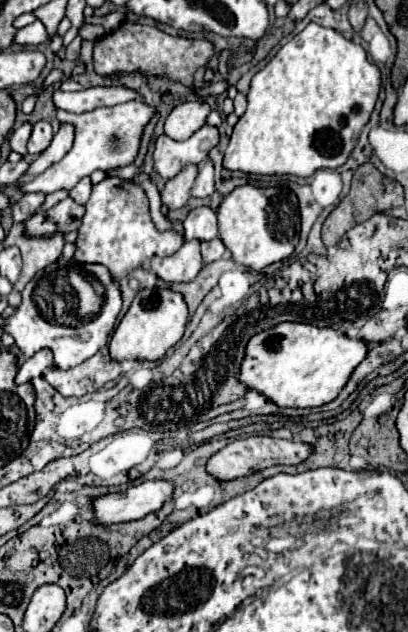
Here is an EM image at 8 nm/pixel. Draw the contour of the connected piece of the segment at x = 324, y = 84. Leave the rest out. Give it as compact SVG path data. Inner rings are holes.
M308 24L254 74L248 92L248 108L234 126L224 154L224 168L246 174L294 174L302 178L312 176L318 168L338 168L354 150L362 128L370 120L378 94L380 70L368 62L364 48L346 40L338 30Z

